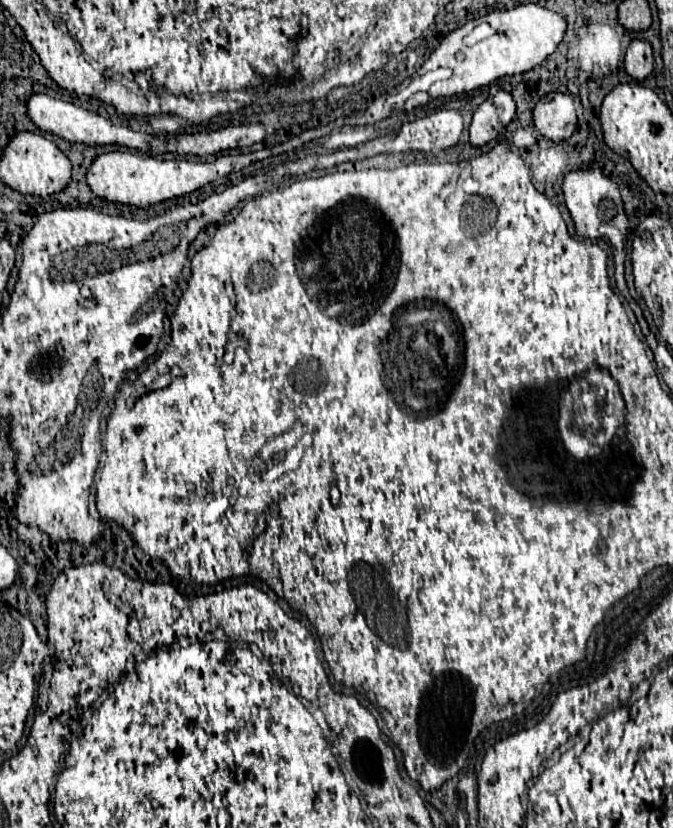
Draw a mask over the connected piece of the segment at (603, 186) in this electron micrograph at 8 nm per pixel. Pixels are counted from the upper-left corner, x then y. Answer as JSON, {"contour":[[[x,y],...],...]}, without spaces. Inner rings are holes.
{"contour":[[[576,170],[576,172],[568,172],[564,176],[564,198],[566,198],[566,206],[570,210],[570,216],[574,220],[576,232],[578,236],[590,236],[596,238],[598,236],[598,226],[602,222],[608,222],[612,226],[616,226],[624,236],[628,234],[628,218],[624,212],[624,204],[620,198],[620,190],[618,184],[614,180],[610,180],[608,176],[604,176],[600,170]]]}

